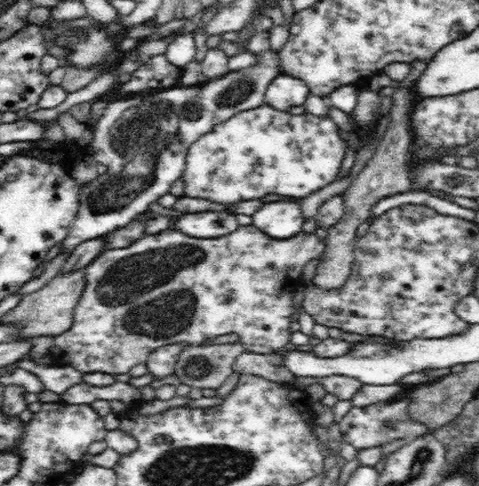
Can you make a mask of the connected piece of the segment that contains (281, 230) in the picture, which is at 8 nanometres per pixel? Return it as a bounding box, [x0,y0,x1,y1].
[252,200,304,240]

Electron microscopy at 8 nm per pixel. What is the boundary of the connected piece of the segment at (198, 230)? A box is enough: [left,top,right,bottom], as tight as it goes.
[176,212,238,238]

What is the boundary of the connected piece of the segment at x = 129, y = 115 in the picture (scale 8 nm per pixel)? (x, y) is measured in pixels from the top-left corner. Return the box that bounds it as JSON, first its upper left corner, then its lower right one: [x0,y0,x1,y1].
[58,48,283,256]

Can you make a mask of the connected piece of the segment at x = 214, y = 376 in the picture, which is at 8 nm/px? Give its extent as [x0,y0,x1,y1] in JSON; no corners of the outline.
[173,343,242,389]

